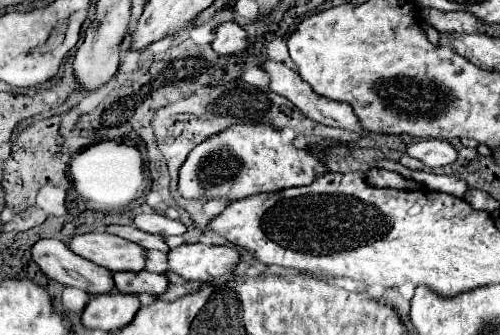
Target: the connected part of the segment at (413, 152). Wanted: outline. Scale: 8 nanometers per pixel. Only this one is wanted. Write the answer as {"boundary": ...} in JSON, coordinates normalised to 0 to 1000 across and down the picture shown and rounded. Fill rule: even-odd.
{"boundary":[[[858,415],[858,421],[834,421],[814,433],[814,463],[838,475],[850,499],[886,499],[914,475],[914,451],[902,427]]]}

